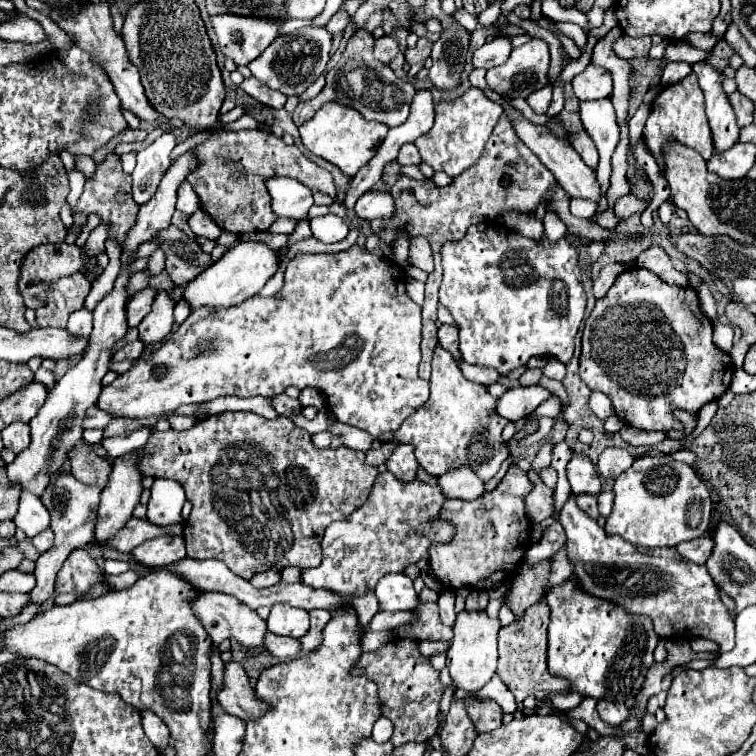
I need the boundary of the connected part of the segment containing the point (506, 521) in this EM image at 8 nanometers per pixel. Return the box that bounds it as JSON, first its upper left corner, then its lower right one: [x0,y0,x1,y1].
[429,464,533,590]

